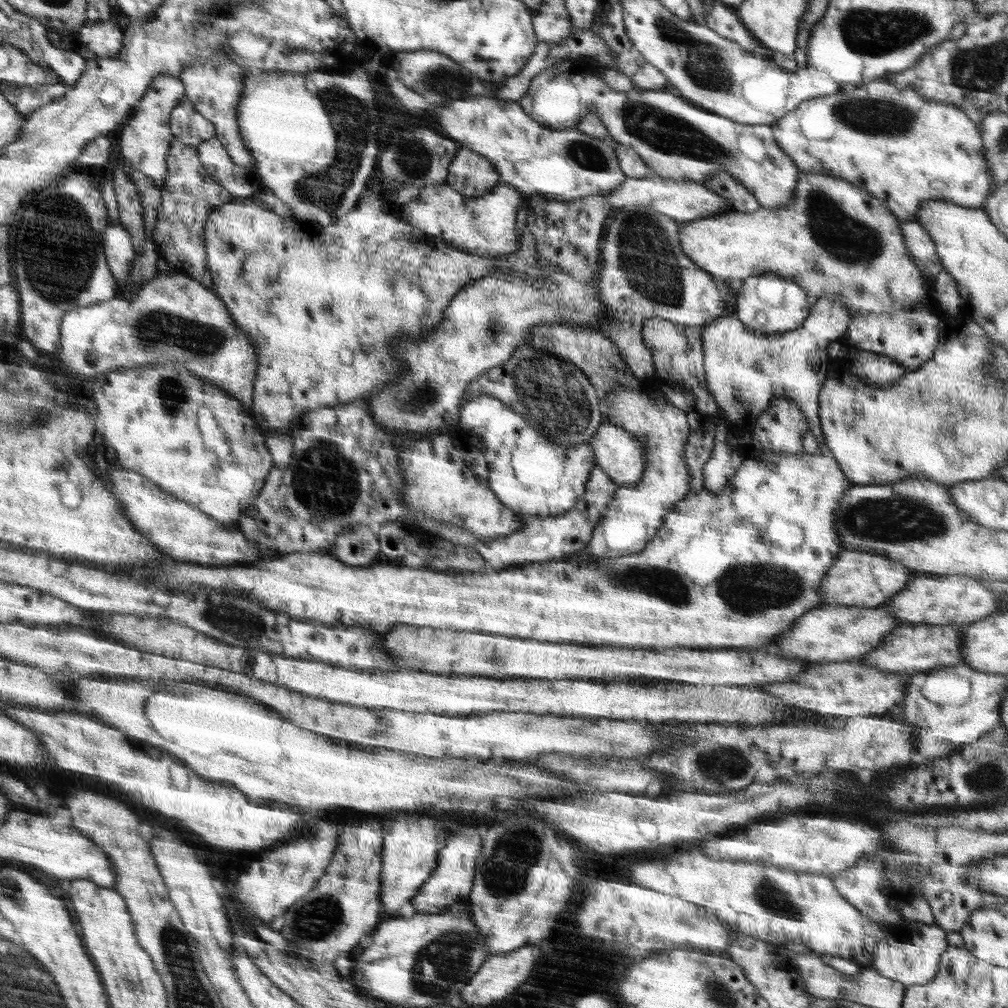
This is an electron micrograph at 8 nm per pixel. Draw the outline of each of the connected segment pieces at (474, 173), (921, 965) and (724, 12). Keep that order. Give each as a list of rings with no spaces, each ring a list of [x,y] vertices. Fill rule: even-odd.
[[[460,148],[450,163],[446,183],[467,197],[488,194],[501,177],[492,161],[470,149]]]
[[[903,918],[898,924],[902,934],[888,932],[886,937],[876,945],[873,959],[868,965],[882,976],[904,984],[904,987],[924,985],[934,980],[941,954],[949,947],[946,931],[938,925]]]
[[[713,1],[712,11],[704,16],[705,18],[702,18],[702,20],[704,20],[710,30],[717,32],[724,38],[737,42],[748,52],[766,56],[768,59],[773,58],[771,49],[760,43],[752,32],[743,25],[735,8]]]

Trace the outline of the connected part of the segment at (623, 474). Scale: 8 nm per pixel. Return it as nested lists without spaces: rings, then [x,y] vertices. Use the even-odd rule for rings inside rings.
[[[602,423],[589,440],[595,463],[616,484],[636,486],[645,465],[645,444],[622,427]]]

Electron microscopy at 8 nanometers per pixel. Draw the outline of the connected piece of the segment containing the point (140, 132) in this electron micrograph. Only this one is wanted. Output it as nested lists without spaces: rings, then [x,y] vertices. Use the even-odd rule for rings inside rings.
[[[162,73],[159,78],[153,80],[152,87],[148,88],[136,111],[126,120],[120,136],[125,164],[149,176],[160,190],[167,175],[166,155],[173,139],[170,117],[184,98],[186,96],[183,82],[178,77]]]

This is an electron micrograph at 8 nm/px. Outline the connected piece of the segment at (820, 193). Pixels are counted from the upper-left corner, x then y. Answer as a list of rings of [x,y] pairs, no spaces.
[[[819,172],[801,173],[792,202],[776,211],[760,209],[752,213],[726,212],[722,216],[704,218],[698,222],[679,222],[678,241],[684,253],[702,271],[708,272],[716,283],[744,280],[765,274],[776,274],[794,280],[812,299],[834,297],[848,310],[849,316],[926,307],[943,317],[935,295],[934,283],[920,273],[911,259],[902,235],[902,223],[865,188],[843,178]]]

